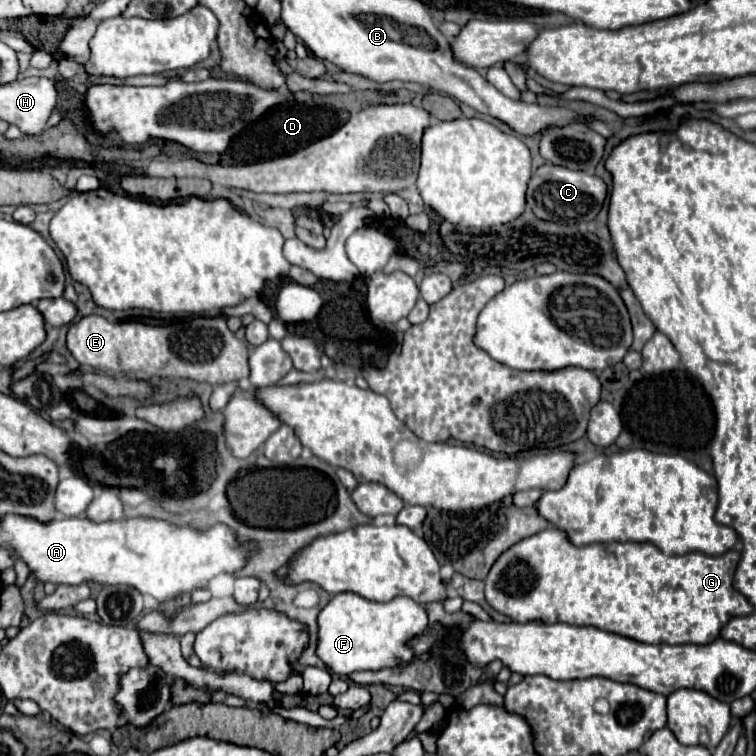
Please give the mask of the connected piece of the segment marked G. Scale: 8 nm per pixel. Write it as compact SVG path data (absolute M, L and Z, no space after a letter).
M550 526L500 554L486 578L486 600L496 612L514 622L540 620L546 624L566 622L572 626L594 626L648 644L710 642L710 638L718 638L720 628L730 618L754 612L748 598L732 584L738 560L740 552L736 550L728 550L720 556L706 556L702 552L668 556L648 542L612 542L578 548L562 530Z

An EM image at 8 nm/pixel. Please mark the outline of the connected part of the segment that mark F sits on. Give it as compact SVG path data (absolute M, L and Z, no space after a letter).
M342 592L332 596L318 614L316 656L340 676L348 676L356 670L394 668L398 662L408 662L412 658L412 650L406 644L412 636L424 634L426 628L426 610L412 598L396 596L394 600L380 604L354 592Z

